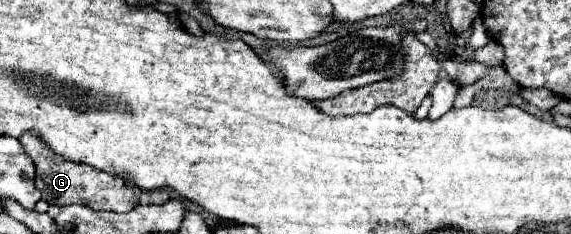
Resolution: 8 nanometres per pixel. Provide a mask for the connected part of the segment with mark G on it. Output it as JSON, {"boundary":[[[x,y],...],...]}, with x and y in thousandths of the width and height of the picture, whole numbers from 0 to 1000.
{"boundary":[[[47,577],[33,585],[33,611],[40,611],[40,637],[47,662],[54,662],[61,697],[61,799],[72,816],[75,859],[86,876],[149,876],[159,893],[184,893],[201,910],[222,910],[236,885],[236,825],[233,799],[208,748],[194,748],[187,731],[173,731],[149,697],[131,697],[121,679],[110,679],[107,662],[96,662],[82,620],[68,594],[68,577]]]}

